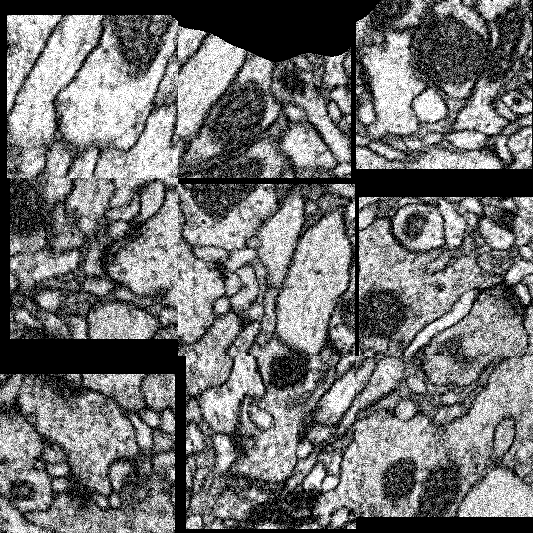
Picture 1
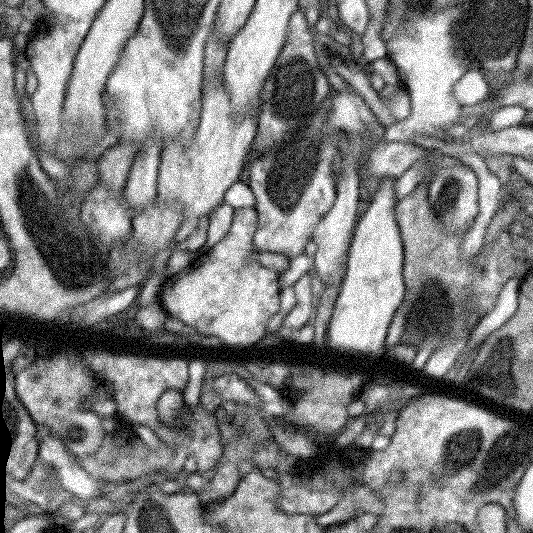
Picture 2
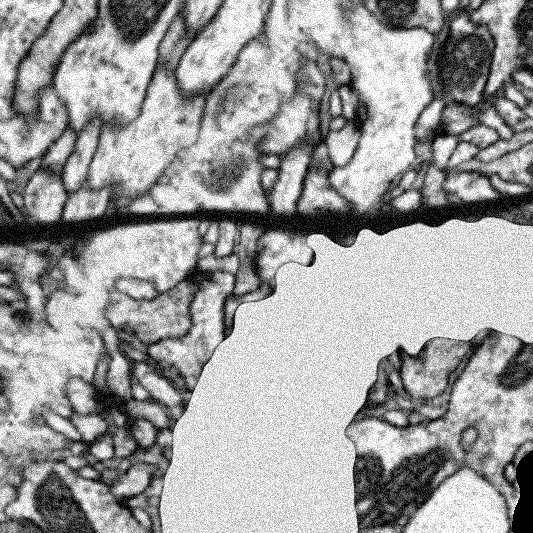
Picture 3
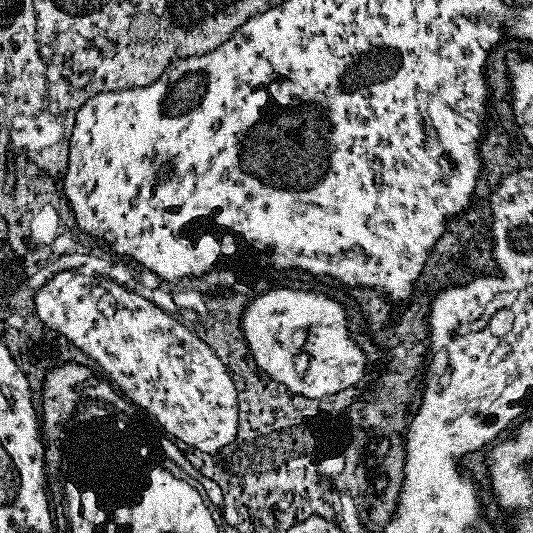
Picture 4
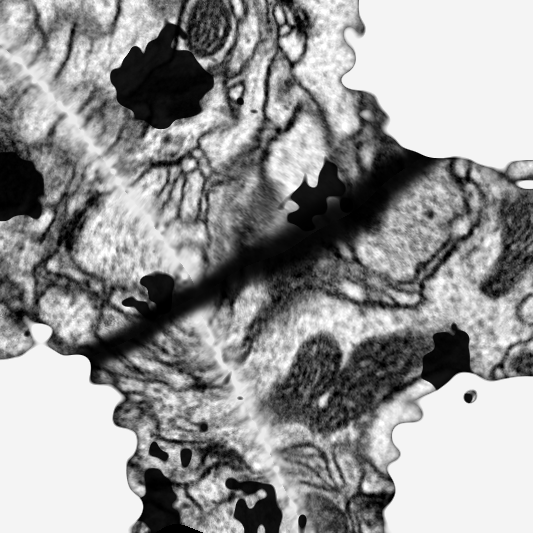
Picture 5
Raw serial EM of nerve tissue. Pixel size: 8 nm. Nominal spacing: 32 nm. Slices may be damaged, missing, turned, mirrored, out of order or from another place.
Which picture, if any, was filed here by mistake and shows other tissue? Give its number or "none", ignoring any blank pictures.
4

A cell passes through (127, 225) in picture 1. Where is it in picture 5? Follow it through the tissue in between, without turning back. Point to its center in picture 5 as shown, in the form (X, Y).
(75, 206)

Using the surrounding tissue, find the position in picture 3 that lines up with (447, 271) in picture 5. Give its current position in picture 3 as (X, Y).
(471, 369)

